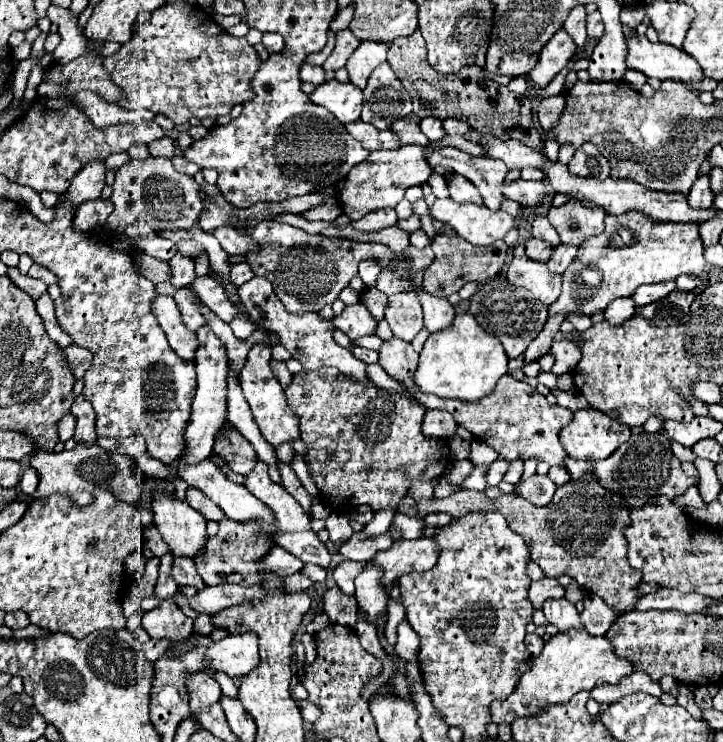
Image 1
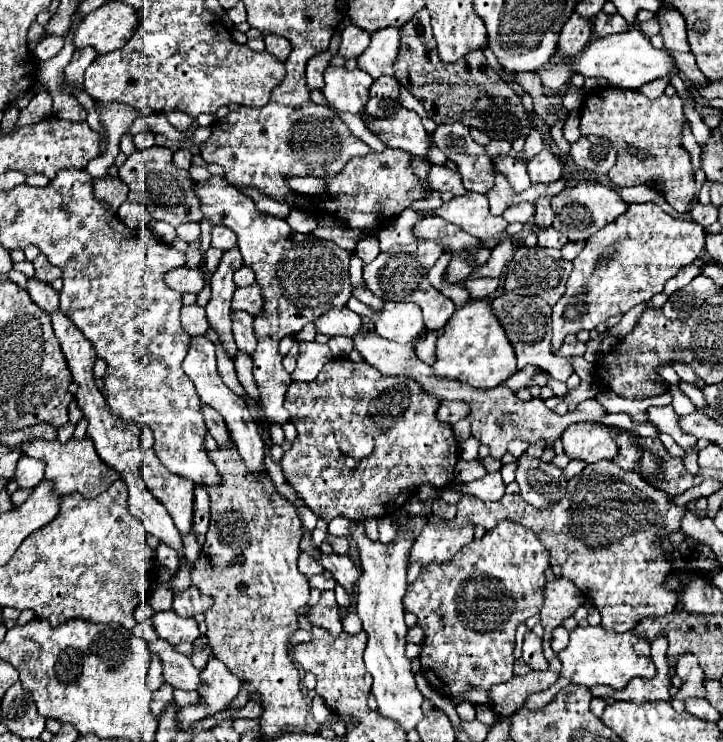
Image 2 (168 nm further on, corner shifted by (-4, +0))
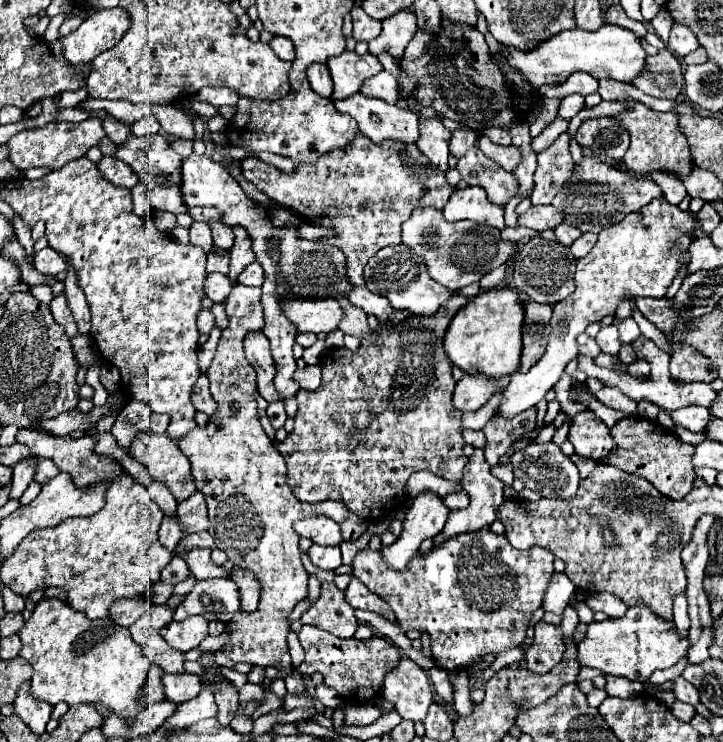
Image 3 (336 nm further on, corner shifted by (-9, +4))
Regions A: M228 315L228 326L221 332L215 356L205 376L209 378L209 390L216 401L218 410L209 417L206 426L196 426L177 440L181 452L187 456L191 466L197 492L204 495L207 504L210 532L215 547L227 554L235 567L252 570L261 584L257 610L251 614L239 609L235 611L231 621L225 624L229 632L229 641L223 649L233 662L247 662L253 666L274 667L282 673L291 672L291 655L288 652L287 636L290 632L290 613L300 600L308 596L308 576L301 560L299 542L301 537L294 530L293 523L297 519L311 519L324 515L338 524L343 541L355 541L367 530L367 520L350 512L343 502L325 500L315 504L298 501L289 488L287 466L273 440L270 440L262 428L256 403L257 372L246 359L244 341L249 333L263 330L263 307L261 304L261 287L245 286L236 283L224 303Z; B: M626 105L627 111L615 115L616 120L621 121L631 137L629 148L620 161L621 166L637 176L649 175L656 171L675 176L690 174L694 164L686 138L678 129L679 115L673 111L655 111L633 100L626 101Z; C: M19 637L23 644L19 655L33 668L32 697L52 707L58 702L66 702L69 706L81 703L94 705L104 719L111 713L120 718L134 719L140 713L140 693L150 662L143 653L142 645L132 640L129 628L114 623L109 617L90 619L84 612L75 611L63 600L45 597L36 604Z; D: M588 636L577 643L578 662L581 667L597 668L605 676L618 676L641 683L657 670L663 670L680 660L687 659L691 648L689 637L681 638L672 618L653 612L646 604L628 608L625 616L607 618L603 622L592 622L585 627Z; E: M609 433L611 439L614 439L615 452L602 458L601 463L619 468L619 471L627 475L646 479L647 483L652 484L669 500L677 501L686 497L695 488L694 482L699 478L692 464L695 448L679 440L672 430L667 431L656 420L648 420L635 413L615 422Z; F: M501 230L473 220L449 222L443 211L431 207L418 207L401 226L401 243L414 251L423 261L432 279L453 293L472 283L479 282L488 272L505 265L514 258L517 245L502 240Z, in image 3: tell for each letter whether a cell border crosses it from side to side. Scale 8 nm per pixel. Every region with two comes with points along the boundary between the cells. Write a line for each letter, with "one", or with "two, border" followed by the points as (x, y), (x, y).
A: one
B: one
C: one
D: one
E: one
F: one

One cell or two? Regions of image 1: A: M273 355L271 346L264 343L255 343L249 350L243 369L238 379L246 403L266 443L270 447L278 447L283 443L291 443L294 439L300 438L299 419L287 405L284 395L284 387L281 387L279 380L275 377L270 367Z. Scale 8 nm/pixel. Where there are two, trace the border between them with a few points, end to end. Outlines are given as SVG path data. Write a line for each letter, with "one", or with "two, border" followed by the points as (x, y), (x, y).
A: one

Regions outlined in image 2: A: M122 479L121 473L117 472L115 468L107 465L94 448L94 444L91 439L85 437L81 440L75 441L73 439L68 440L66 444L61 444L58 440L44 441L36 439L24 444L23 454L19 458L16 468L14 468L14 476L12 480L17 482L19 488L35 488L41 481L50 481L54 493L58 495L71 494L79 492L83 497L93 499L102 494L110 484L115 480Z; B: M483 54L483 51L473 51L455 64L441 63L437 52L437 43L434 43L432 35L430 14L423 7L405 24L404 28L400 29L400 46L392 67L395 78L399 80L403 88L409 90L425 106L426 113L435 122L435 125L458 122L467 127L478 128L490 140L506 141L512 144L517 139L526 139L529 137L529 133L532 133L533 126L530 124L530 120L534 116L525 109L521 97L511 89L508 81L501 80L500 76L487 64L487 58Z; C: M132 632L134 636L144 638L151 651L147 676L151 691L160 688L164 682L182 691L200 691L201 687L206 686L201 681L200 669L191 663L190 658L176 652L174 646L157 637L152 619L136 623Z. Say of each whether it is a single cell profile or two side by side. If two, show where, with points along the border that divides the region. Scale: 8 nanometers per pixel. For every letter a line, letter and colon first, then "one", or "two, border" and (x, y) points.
A: two, border (23, 454), (37, 458), (43, 464), (44, 480)
B: one
C: two, border (151, 652), (156, 653), (160, 659), (162, 676), (165, 681)

